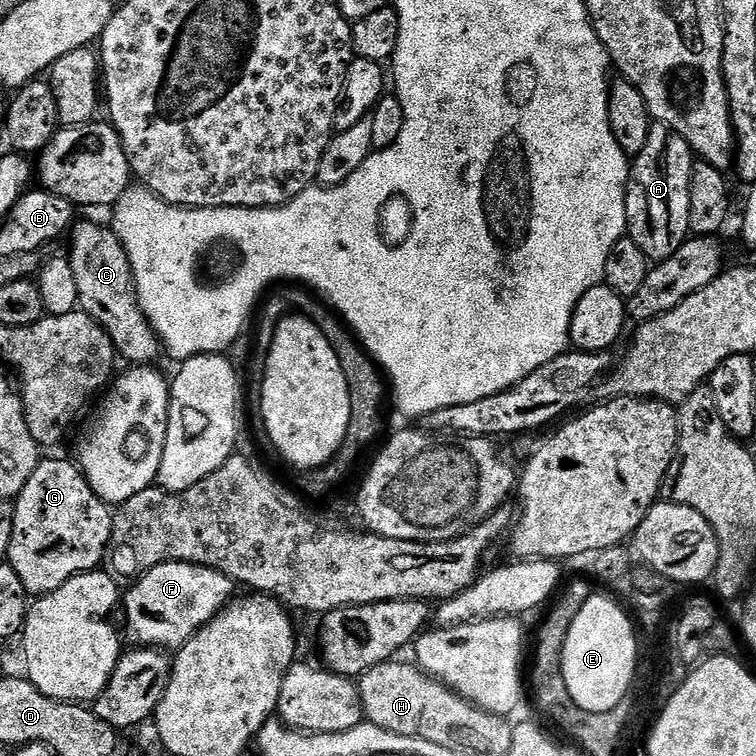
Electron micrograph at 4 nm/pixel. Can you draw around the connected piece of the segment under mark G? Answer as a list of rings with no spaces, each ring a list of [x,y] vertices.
[[[41,459],[14,503],[14,538],[10,538],[7,563],[22,578],[29,597],[46,596],[76,575],[97,571],[105,563],[114,512],[94,494],[73,461]]]

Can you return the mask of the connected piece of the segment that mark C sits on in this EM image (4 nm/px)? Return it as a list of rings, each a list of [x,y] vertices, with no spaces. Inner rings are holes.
[[[81,219],[71,229],[72,253],[66,258],[74,270],[74,282],[78,282],[78,308],[106,330],[117,353],[132,366],[152,366],[162,356],[160,337],[150,326],[146,314],[136,297],[136,283],[130,266],[130,258],[111,227]]]

